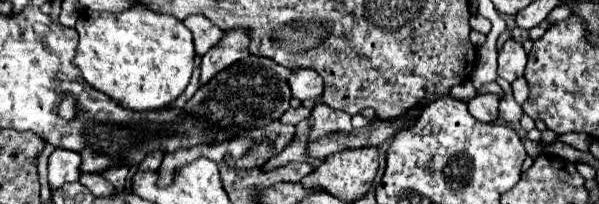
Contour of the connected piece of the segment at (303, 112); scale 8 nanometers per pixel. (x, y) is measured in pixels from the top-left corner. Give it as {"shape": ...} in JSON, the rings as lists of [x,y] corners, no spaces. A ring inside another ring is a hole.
{"shape":[[[298,107],[298,109],[288,109],[282,117],[280,117],[280,121],[282,123],[286,123],[286,125],[296,125],[296,123],[300,123],[302,119],[306,119],[308,117],[308,109],[304,109],[304,107]]]}

